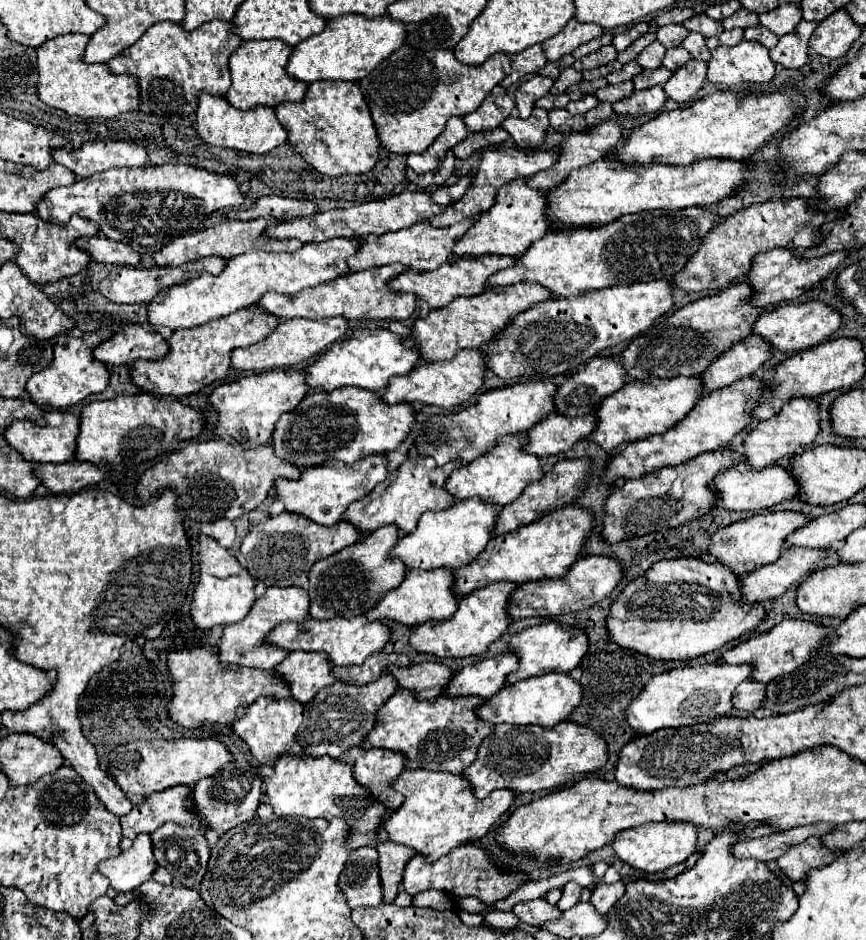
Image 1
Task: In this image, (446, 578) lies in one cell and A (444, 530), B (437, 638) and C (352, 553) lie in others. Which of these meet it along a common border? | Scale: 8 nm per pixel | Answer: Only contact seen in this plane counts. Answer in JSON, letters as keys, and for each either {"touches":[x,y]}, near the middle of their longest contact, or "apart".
{"A":{"touches":[430,569]},"B":{"touches":[443,619]},"C":{"touches":[389,591]}}

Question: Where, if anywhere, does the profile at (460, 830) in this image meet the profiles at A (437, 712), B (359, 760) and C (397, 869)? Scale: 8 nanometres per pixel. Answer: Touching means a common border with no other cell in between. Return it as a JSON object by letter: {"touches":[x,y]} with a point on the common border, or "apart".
{"A":{"touches":[435,770]},"B":{"touches":[397,791]},"C":{"touches":[399,843]}}

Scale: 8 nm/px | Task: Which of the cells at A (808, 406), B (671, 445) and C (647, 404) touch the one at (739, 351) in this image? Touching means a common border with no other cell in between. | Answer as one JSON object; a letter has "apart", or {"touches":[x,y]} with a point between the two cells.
{"A":"apart","B":{"touches":[728,384]},"C":{"touches":[702,384]}}

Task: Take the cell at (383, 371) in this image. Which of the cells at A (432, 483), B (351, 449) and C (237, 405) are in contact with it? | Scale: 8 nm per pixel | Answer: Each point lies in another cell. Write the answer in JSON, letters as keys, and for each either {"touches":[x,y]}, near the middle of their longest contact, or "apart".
{"A":"apart","B":{"touches":[346,387]},"C":{"touches":[306,382]}}

